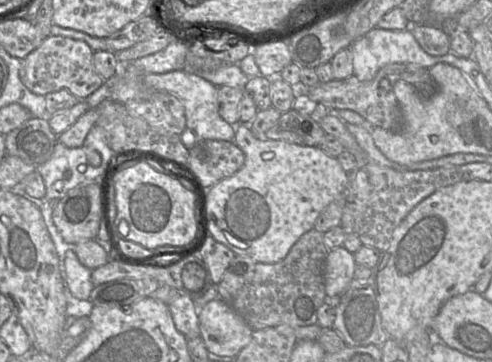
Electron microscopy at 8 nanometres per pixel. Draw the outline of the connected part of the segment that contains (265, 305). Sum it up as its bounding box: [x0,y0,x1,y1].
[217,229,329,329]

